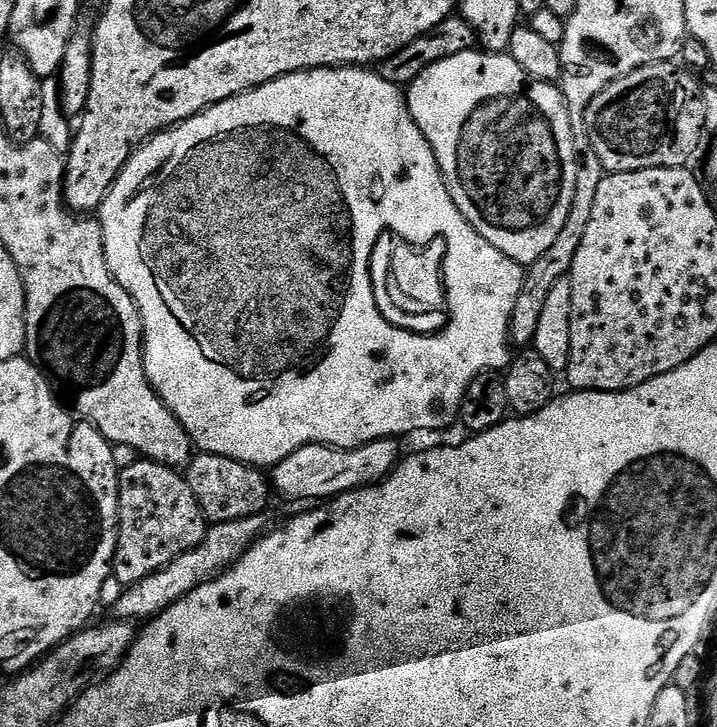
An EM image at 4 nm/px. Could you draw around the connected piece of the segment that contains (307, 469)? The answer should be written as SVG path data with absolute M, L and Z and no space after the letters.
M396 438L375 440L363 444L361 448L331 448L328 444L307 444L294 454L282 458L282 462L271 465L270 488L284 500L316 500L312 502L327 502L347 492L359 492L361 488L371 488L373 484L381 484L395 470L402 459L401 441Z

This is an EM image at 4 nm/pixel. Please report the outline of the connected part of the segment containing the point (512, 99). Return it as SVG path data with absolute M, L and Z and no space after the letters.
M473 50L466 54L454 54L454 58L446 58L446 62L438 62L422 74L418 74L418 78L414 78L414 82L407 85L406 99L418 130L422 130L426 142L430 142L434 150L440 173L446 182L446 190L450 198L454 198L454 206L458 206L466 222L470 222L470 226L474 226L474 230L482 234L482 238L486 238L490 246L502 250L506 258L518 262L521 266L531 266L538 258L542 258L542 254L546 254L546 250L550 250L550 246L554 246L554 238L558 238L558 234L562 234L562 226L566 226L566 218L574 202L574 182L578 182L580 162L576 155L576 143L570 126L570 114L564 101L564 93L555 83L544 83L540 80L526 82L528 84L524 82L526 82L525 72L508 54Z

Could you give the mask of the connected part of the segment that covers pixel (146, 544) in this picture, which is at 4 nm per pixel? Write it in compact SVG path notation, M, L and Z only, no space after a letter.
M138 458L132 466L119 469L118 475L120 489L112 575L127 586L150 578L150 574L194 550L210 525L198 506L198 498L194 498L194 490L190 490L187 479L177 469L157 460Z

